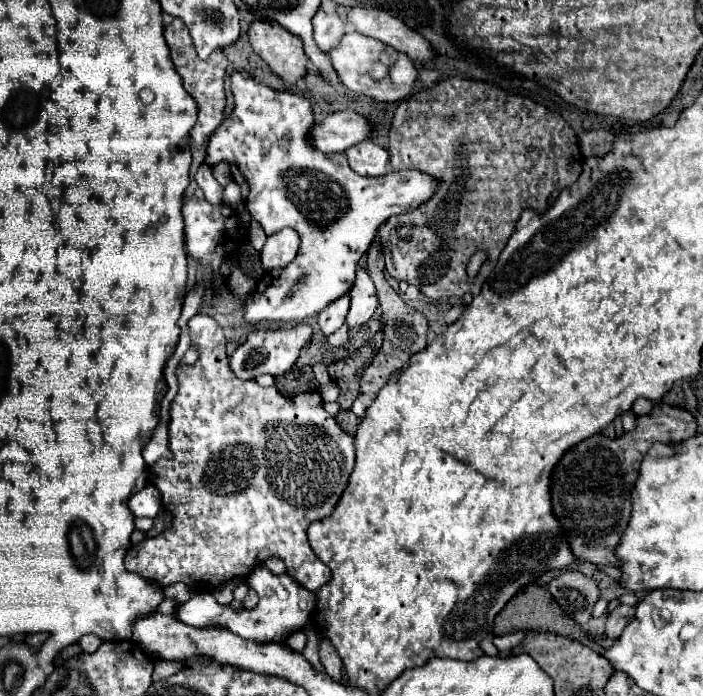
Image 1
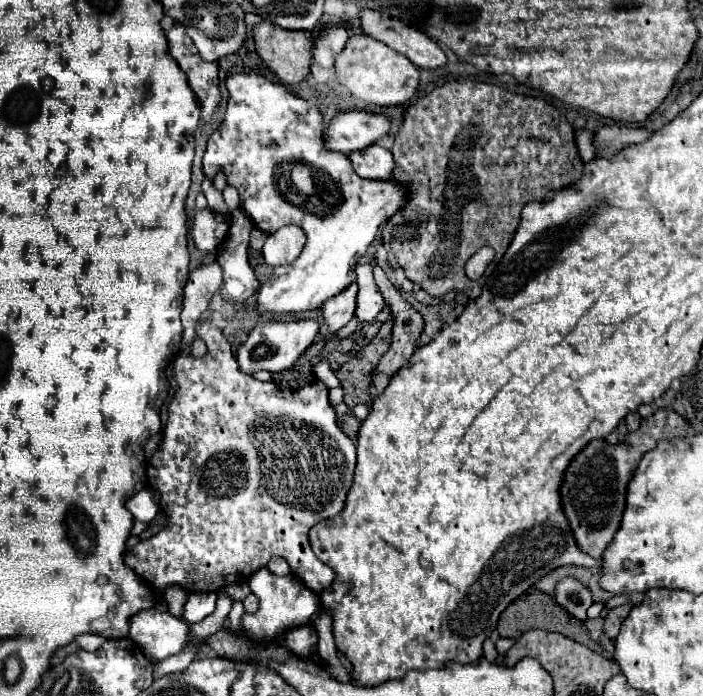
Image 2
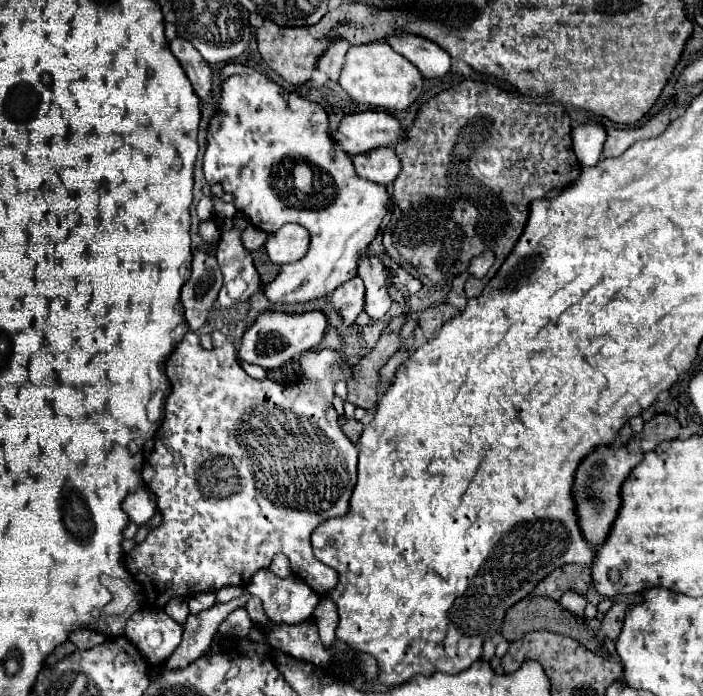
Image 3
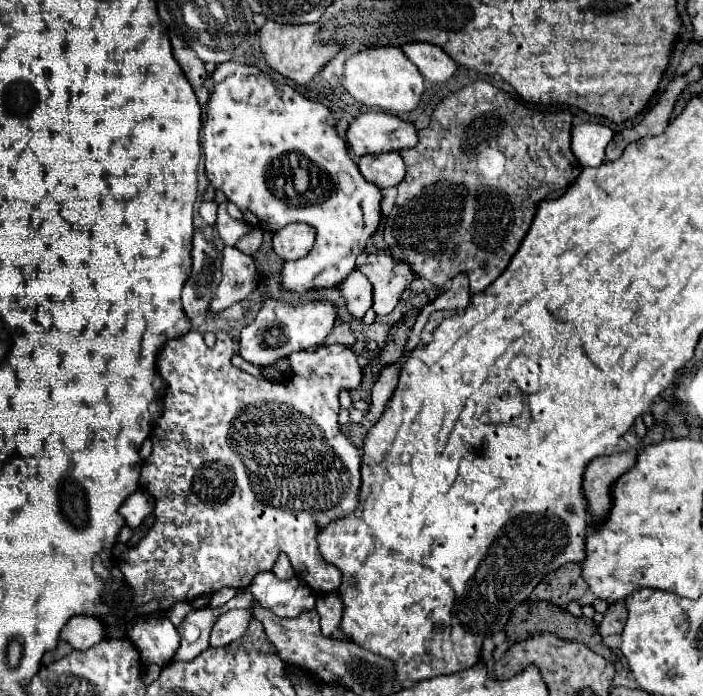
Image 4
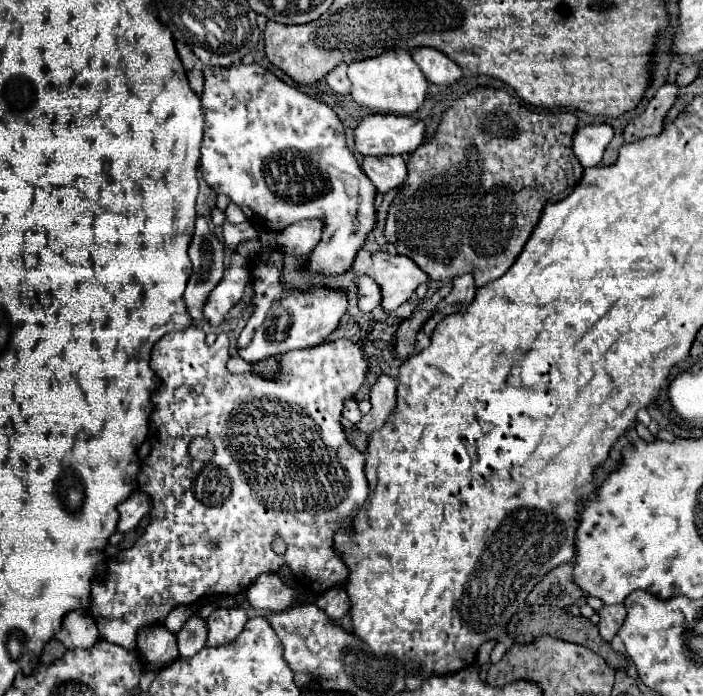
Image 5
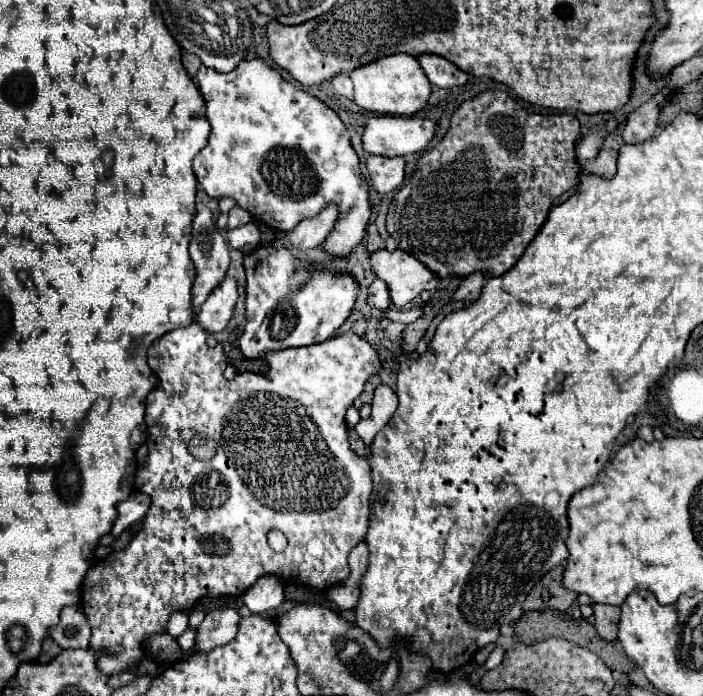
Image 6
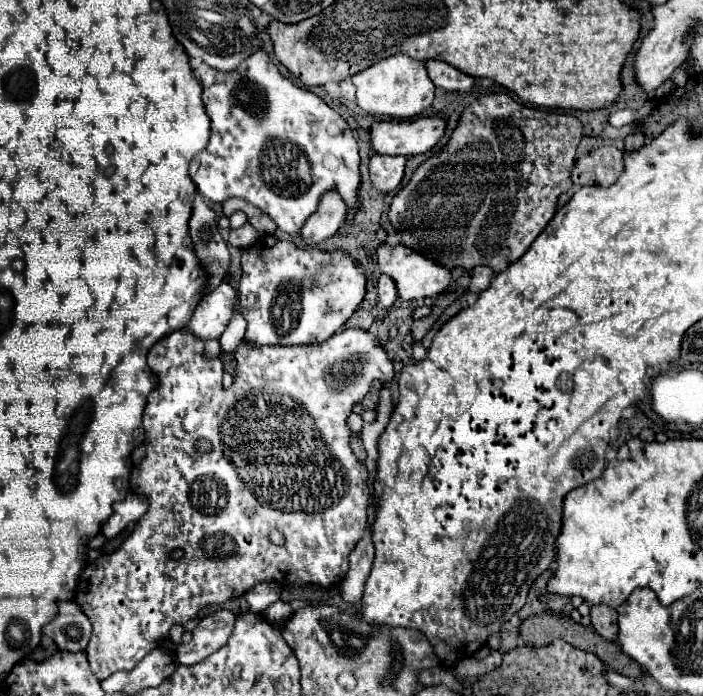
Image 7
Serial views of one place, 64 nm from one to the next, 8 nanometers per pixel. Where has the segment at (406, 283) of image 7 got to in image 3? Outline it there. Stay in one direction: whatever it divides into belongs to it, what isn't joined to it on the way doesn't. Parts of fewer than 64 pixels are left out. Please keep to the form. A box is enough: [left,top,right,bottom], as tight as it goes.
[358,258,392,320]

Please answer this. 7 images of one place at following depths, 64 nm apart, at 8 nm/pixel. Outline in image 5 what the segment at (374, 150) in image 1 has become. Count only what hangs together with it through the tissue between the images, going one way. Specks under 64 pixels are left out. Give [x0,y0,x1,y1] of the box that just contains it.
[362,156,406,194]

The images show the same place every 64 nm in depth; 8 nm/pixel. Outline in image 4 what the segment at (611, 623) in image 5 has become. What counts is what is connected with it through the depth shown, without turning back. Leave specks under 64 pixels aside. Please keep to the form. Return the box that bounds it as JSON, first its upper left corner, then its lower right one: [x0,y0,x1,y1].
[600,600,626,636]

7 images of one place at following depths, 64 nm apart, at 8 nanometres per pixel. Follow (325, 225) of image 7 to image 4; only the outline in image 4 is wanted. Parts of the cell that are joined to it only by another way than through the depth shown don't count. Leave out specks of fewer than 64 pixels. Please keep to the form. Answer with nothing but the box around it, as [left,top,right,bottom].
[272,224,314,262]

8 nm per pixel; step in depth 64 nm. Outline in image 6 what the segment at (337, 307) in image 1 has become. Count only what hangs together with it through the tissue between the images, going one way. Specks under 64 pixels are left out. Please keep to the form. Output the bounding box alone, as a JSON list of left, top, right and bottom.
[368,280,390,308]

